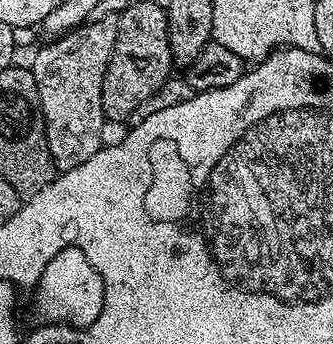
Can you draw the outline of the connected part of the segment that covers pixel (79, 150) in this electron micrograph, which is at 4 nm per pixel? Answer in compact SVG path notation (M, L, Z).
M91 19L81 27L47 41L29 63L29 70L39 94L39 109L43 113L43 128L51 162L60 172L82 168L104 146L101 89L105 69L117 41L115 19Z

